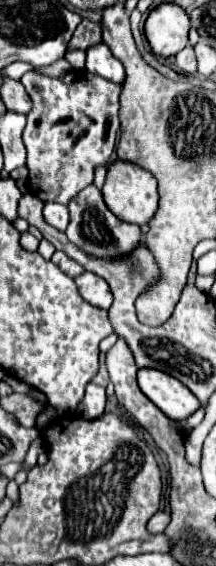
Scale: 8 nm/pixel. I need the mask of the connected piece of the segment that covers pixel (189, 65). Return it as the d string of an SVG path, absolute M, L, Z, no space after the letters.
M185 46L185 48L177 54L175 64L179 66L181 72L185 72L185 74L195 74L195 72L197 72L197 60L195 60L193 48L191 48L191 46Z

